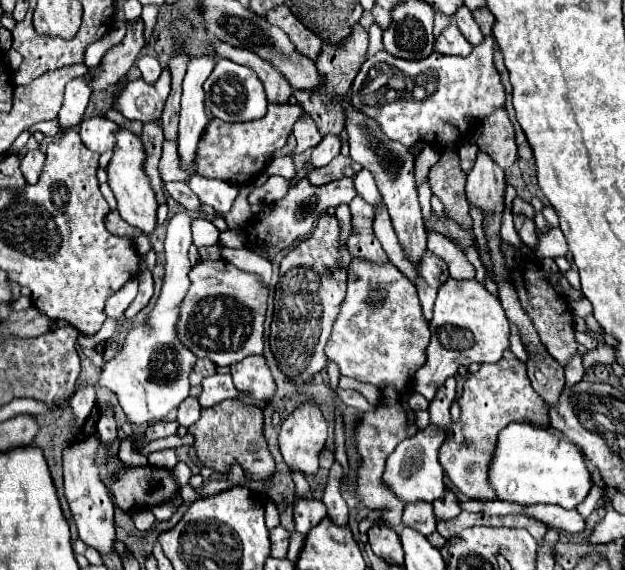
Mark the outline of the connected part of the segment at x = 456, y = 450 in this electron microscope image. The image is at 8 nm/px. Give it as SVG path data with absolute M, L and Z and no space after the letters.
M511 351L497 363L481 363L481 369L471 373L465 381L457 403L461 407L461 417L449 427L447 439L439 449L441 467L467 499L495 501L497 493L493 493L493 485L489 485L489 465L493 461L499 431L513 421L529 423L535 429L549 429L549 409L533 391L525 365Z

